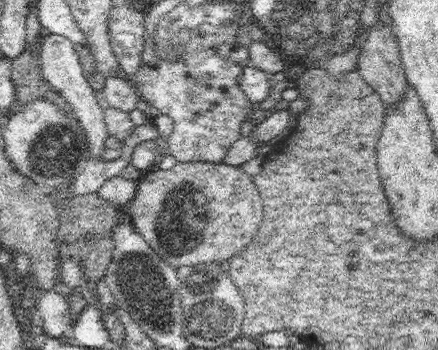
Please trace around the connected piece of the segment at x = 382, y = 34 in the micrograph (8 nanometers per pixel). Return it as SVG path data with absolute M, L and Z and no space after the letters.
M378 20L377 25L373 25L370 29L369 37L359 54L356 67L360 71L362 78L380 95L381 101L386 104L386 107L402 101L409 83L405 75L405 68L402 64L393 26L389 27L380 20Z

